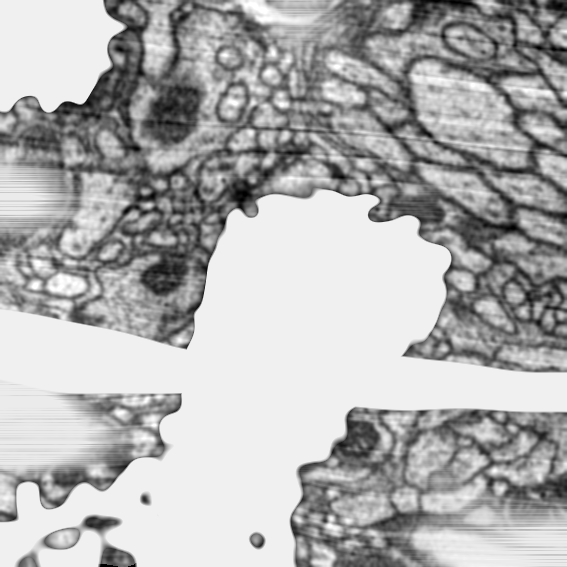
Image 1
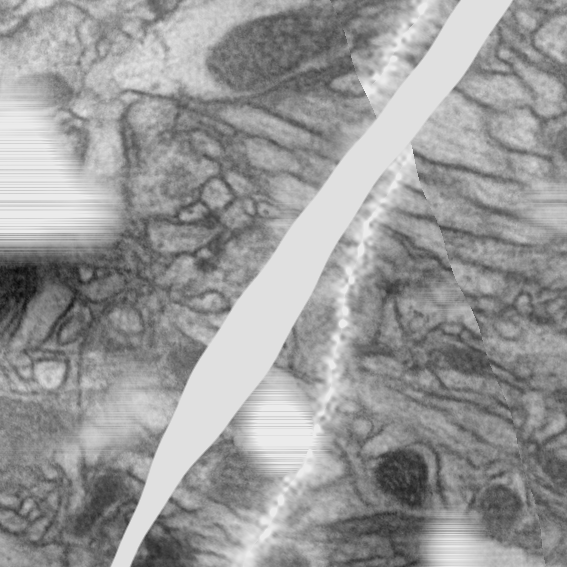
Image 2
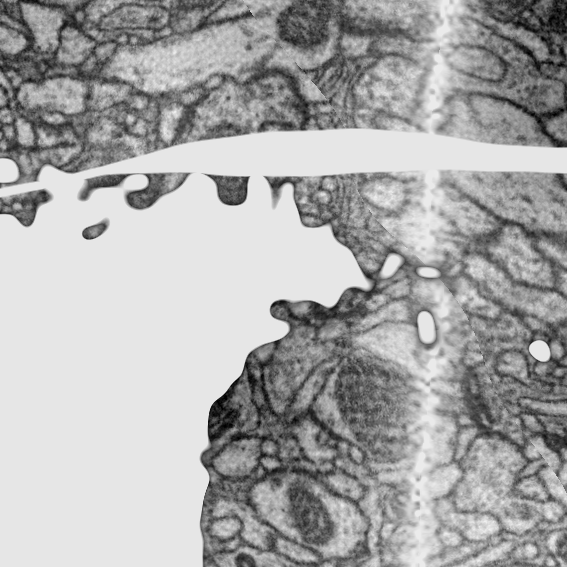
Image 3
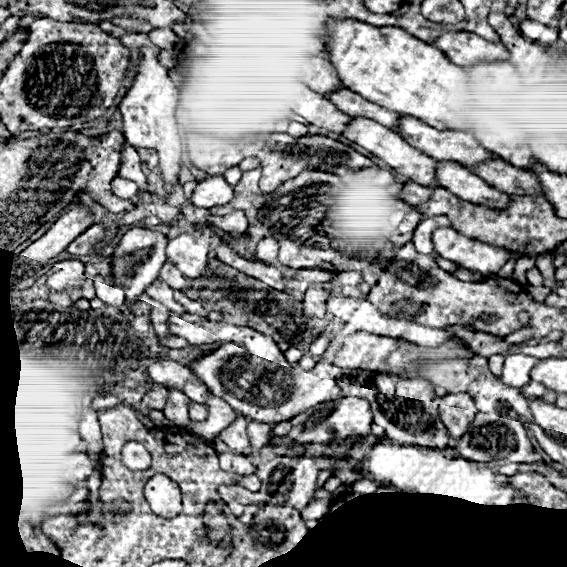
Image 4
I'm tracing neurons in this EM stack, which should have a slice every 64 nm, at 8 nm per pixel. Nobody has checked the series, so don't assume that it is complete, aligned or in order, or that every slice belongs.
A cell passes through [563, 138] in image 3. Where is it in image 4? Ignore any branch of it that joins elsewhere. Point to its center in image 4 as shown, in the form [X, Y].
[462, 48]

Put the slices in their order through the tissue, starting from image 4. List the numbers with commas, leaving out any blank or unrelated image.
4, 2, 1, 3

